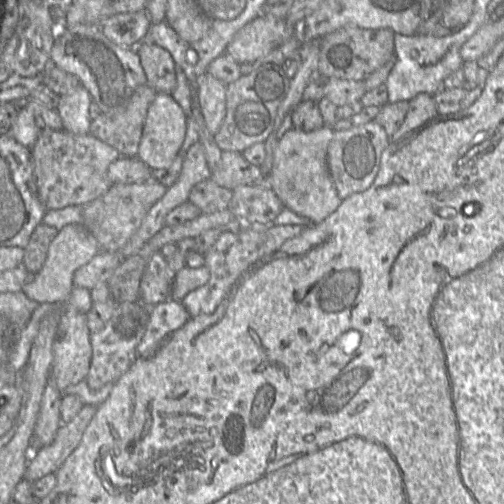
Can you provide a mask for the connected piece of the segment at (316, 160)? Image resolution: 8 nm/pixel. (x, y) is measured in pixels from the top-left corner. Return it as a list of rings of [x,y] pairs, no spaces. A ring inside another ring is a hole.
[[[331,126],[305,133],[289,129],[278,140],[271,169],[271,187],[284,207],[310,219],[311,225],[321,223],[341,204],[327,165],[327,151],[334,130]]]

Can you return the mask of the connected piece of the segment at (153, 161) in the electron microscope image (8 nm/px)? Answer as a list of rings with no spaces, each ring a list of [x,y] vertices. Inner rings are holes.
[[[159,93],[148,108],[137,157],[151,170],[168,168],[178,155],[185,134],[186,115],[183,109],[171,95]]]

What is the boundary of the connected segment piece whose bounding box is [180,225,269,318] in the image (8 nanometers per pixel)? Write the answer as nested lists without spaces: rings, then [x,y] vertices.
[[[243,225],[238,231],[224,231],[220,234],[213,246],[203,255],[204,265],[210,271],[208,282],[189,292],[180,301],[190,318],[212,314],[240,275],[259,260],[259,247],[263,243],[267,226],[269,225]]]

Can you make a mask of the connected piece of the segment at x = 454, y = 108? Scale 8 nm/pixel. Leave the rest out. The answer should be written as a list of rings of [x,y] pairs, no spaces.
[[[479,67],[474,81],[465,81],[455,89],[440,89],[434,95],[438,115],[452,115],[472,105],[481,95],[489,73],[488,69]]]

